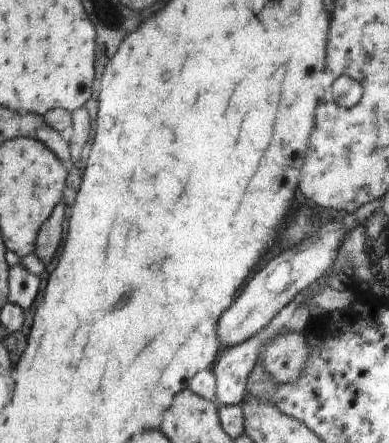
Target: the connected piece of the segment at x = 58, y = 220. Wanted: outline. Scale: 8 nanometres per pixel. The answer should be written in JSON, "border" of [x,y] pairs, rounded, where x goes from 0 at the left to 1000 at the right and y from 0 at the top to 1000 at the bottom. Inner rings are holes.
{"border":[[[157,456],[136,479],[129,497],[113,508],[98,535],[95,576],[113,594],[116,605],[126,603],[141,585],[147,571],[162,553],[162,530],[167,530],[167,494],[172,494],[172,458]]]}

